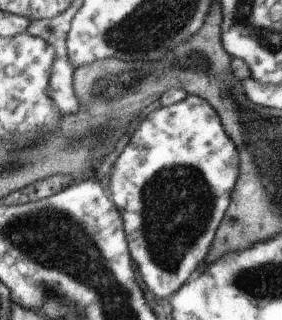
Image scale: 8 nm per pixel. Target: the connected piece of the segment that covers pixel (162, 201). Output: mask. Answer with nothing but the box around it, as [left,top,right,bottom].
[107,94,238,298]

